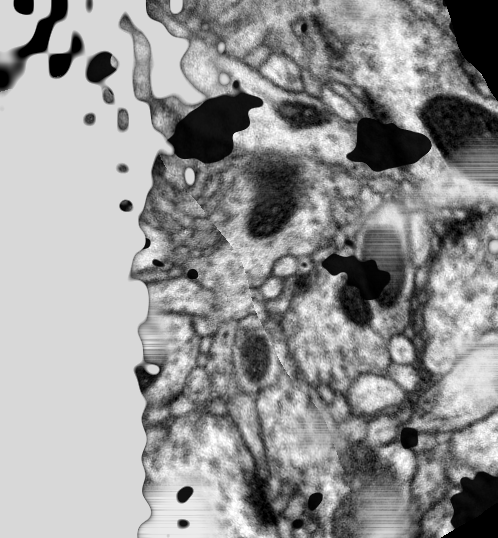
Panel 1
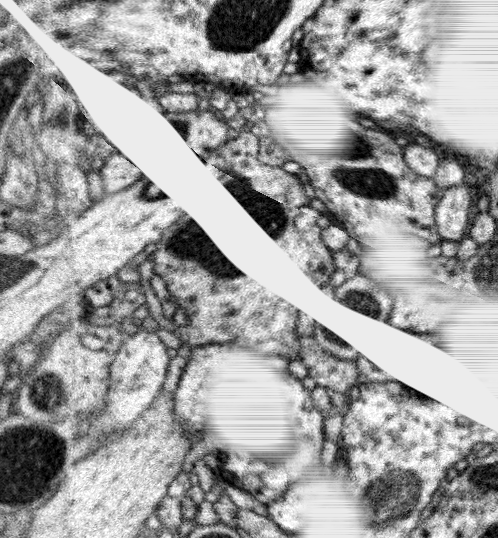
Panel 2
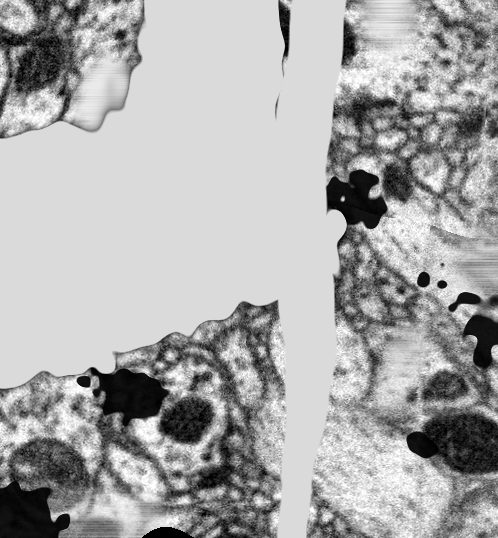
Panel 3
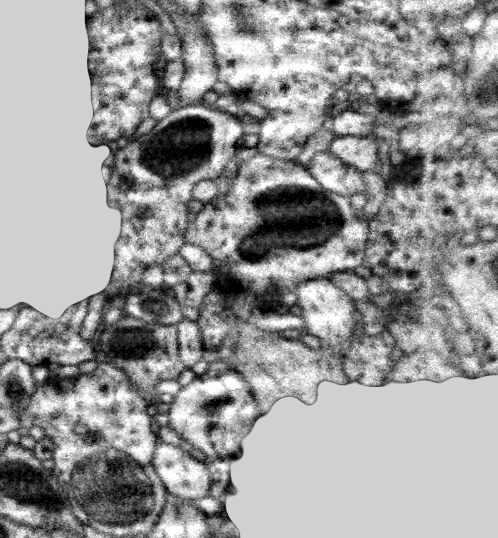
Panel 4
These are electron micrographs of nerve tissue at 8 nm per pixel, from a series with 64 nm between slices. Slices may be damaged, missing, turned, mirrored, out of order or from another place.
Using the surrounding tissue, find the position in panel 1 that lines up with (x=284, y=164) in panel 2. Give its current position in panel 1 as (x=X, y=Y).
(x=341, y=227)

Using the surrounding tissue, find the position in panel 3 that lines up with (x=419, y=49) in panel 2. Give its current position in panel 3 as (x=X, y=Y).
(x=79, y=74)

